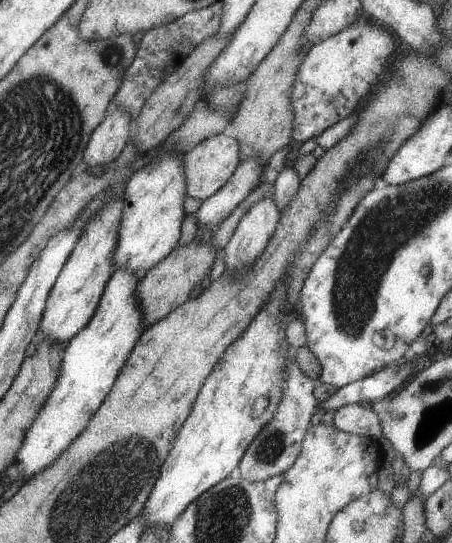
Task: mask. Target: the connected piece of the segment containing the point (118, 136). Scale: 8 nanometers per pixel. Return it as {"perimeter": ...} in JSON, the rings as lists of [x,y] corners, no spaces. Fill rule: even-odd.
{"perimeter":[[[110,108],[105,119],[90,134],[83,154],[83,160],[88,167],[102,167],[118,158],[130,140],[132,124],[125,111]]]}

